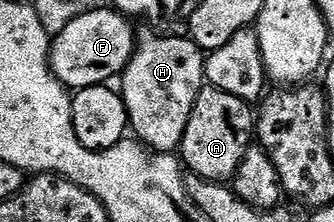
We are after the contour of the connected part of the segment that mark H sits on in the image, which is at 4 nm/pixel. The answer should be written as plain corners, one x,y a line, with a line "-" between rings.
148,24
136,27
136,50
120,77
120,93
127,108
129,127
142,144
158,154
175,153
185,136
194,102
205,85
203,49
189,37
154,38

